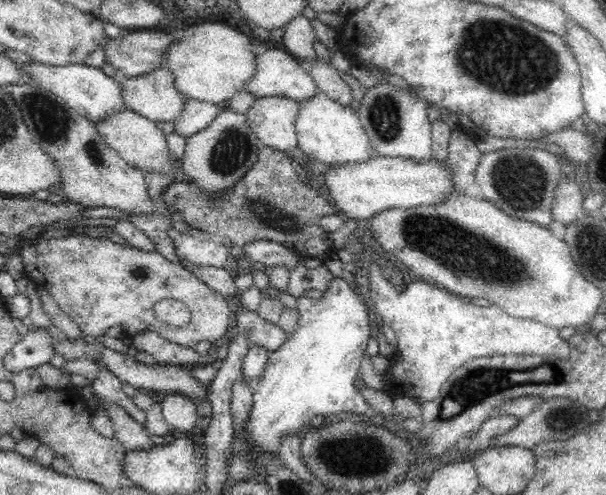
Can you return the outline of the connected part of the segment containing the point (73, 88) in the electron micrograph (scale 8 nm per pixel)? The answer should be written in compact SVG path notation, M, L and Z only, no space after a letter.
M31 63L23 66L23 71L31 75L33 83L39 83L45 87L45 90L59 96L69 105L69 108L73 108L79 116L86 118L94 125L107 120L111 114L127 109L123 100L123 87L113 77L105 74L102 69L93 68L84 63L65 66Z

